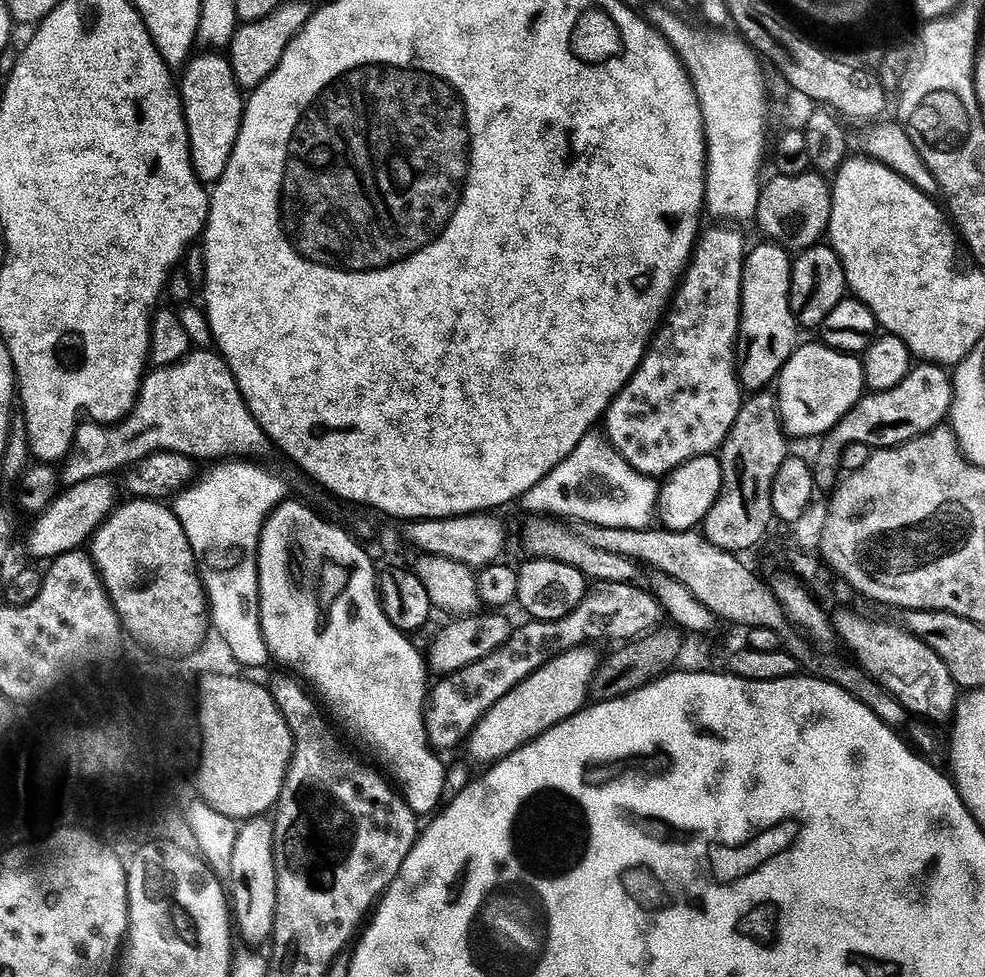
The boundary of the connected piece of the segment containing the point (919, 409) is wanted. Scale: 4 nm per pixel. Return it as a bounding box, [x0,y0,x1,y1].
[814,363,956,490]

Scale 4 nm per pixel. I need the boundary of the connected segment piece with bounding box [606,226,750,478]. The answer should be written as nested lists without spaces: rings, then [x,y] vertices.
[[[720,226],[697,239],[692,259],[674,293],[674,299],[652,337],[640,369],[617,394],[606,413],[606,439],[636,472],[653,478],[668,478],[696,458],[719,453],[746,399],[740,381],[738,345],[744,259],[750,244],[736,226]]]

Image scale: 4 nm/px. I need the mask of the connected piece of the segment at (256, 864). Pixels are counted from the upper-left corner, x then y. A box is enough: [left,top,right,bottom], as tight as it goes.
[230,818,278,944]

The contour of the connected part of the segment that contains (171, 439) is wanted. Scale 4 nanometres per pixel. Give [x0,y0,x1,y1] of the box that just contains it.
[60,351,270,488]

